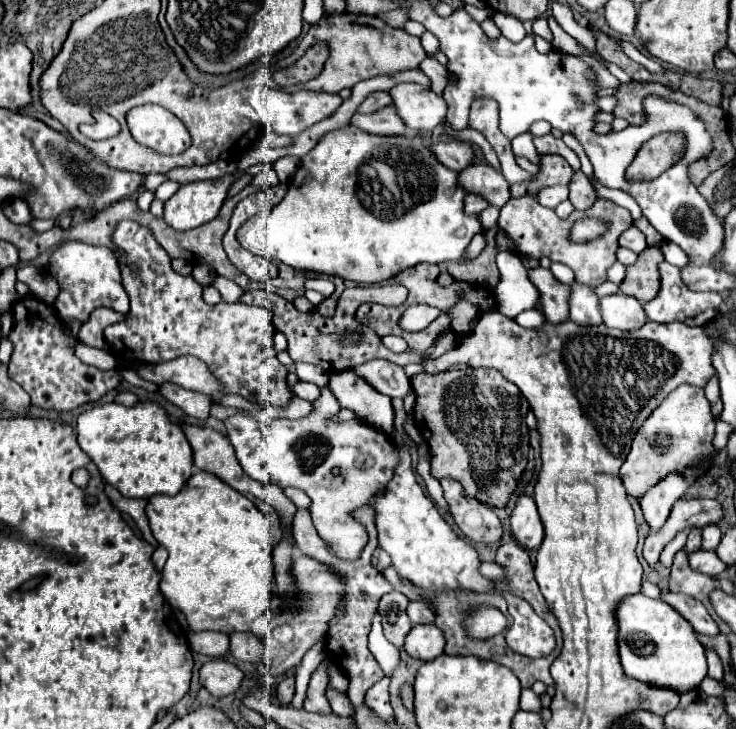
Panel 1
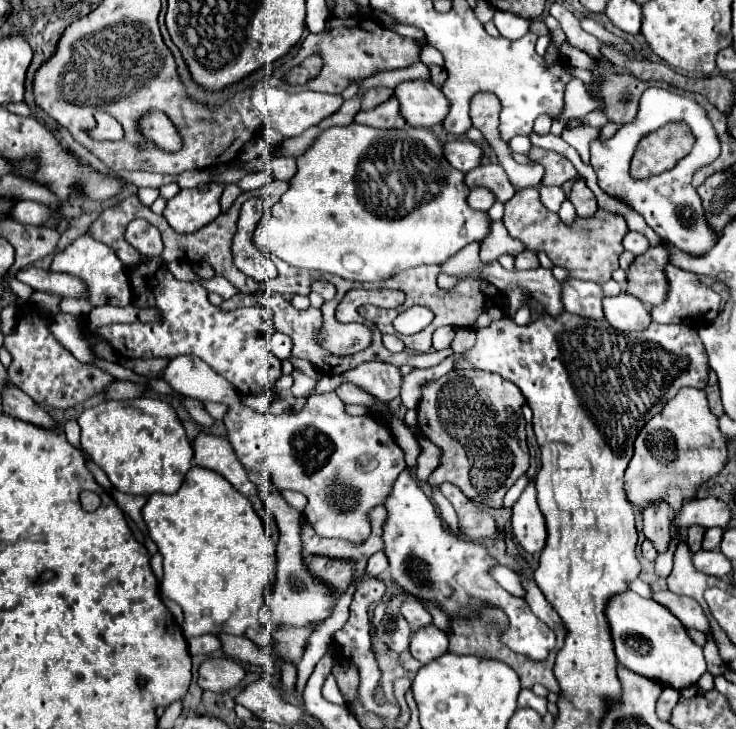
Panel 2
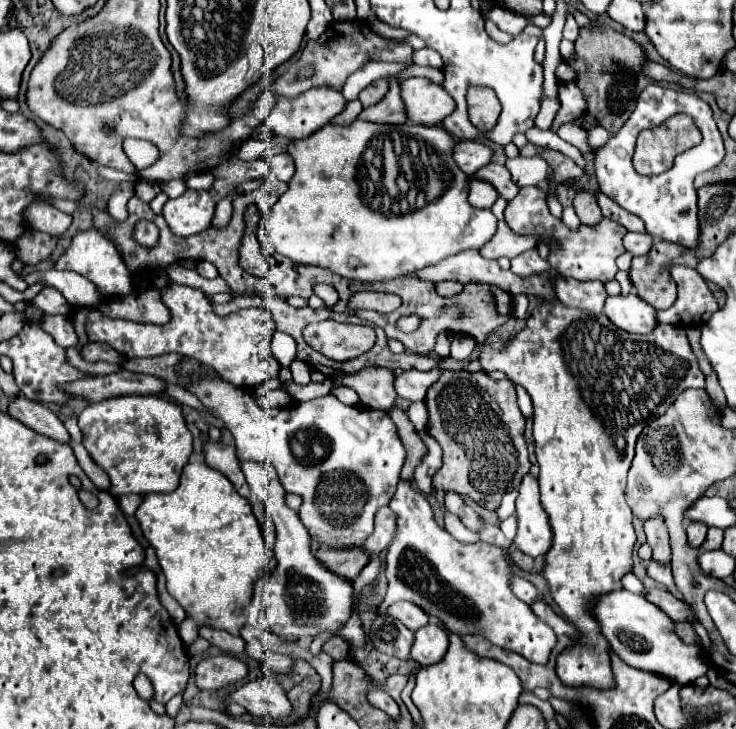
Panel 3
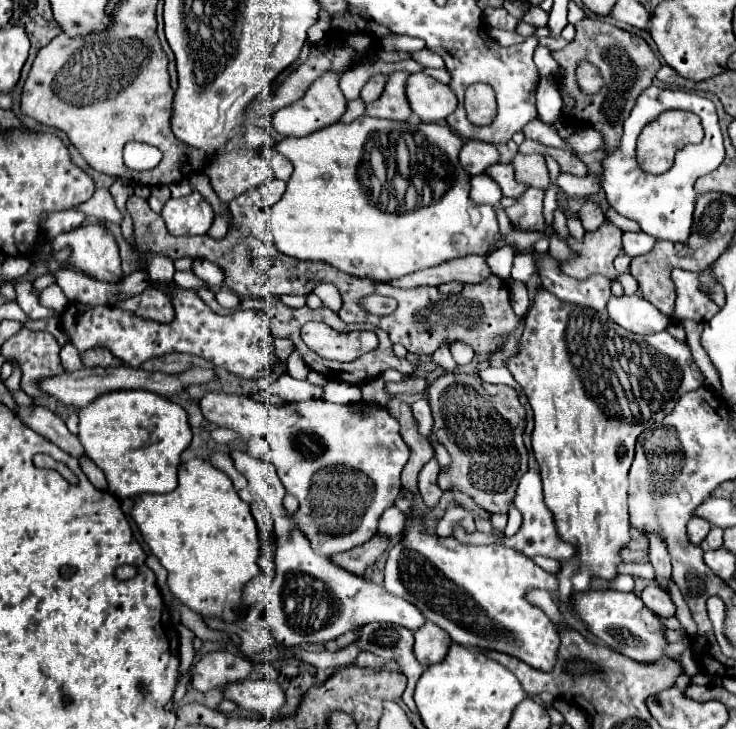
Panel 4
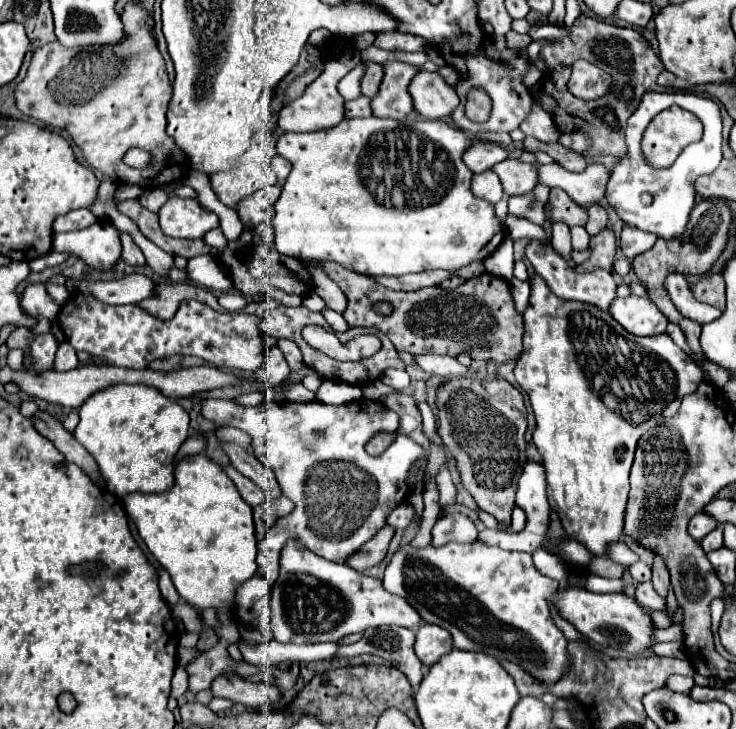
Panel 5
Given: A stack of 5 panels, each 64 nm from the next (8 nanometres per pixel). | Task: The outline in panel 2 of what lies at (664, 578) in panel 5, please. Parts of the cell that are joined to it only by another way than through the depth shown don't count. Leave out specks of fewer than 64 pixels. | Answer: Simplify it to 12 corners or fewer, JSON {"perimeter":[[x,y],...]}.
{"perimeter":[[652,502],[642,510],[644,534],[660,552],[670,542],[670,506]]}

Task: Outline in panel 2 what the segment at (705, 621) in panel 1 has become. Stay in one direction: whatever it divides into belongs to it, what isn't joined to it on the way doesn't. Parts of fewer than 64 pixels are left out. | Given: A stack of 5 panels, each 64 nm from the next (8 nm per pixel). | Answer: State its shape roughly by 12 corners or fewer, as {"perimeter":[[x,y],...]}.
{"perimeter":[[670,590],[654,592],[656,602],[672,610],[686,628],[710,634],[702,606]]}

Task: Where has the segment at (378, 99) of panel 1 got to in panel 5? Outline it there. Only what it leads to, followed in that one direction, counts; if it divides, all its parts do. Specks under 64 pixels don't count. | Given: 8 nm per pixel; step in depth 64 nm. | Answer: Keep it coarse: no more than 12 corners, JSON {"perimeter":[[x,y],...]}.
{"perimeter":[[368,64],[362,78],[362,94],[374,98],[380,90],[384,68]]}

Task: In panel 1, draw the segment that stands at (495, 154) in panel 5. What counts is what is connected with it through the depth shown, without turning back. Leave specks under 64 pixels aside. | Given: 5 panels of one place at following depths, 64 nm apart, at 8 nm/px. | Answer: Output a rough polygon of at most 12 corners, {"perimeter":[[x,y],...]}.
{"perimeter":[[438,142],[432,156],[446,168],[460,172],[472,160],[468,144]]}

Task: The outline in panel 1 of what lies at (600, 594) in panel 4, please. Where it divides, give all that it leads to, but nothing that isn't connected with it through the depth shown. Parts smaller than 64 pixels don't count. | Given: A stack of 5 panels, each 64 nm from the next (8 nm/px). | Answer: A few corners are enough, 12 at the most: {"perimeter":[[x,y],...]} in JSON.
{"perimeter":[[624,598],[630,678],[678,694],[708,676],[706,648],[664,600]]}

